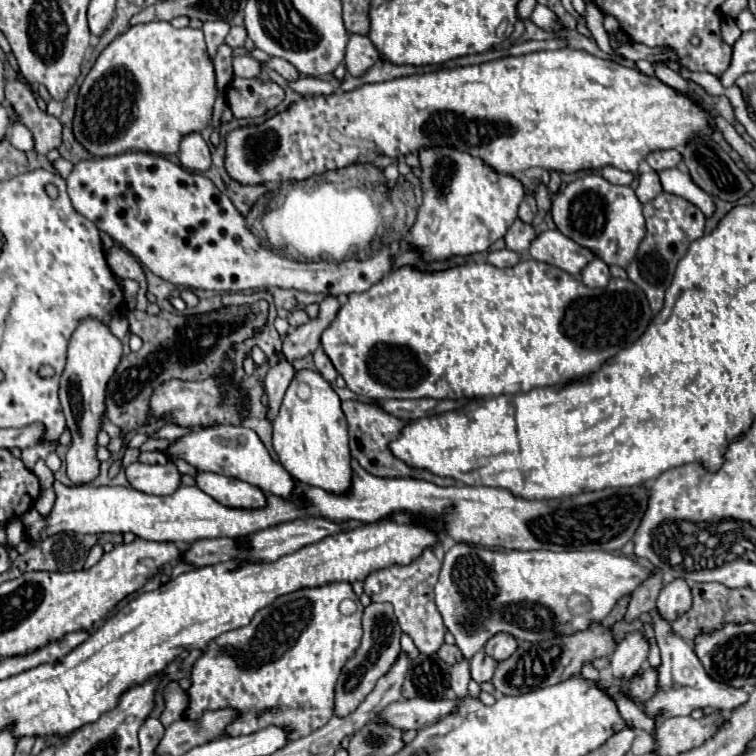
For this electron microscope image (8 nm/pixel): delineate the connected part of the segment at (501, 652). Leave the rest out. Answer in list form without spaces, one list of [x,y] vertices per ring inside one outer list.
[[[502,632],[502,634],[496,634],[494,638],[490,638],[488,642],[486,642],[486,646],[484,646],[484,650],[494,658],[494,660],[506,660],[510,654],[514,654],[514,650],[518,648],[518,642],[516,642],[516,638],[512,636],[512,634],[506,634],[506,632]]]

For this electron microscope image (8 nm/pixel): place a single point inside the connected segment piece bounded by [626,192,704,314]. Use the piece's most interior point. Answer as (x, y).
(672, 222)

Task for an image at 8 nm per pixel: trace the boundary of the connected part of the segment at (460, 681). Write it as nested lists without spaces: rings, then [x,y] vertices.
[[[462,658],[450,668],[450,686],[456,692],[456,696],[462,698],[462,694],[468,694],[468,682],[470,682],[470,664],[466,658]]]

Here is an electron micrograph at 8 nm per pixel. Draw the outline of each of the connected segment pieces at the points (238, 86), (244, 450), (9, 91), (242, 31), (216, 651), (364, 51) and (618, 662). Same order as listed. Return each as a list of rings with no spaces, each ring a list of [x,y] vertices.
[[[238,78],[224,90],[226,104],[230,106],[234,118],[258,118],[268,110],[276,108],[284,100],[284,88],[276,82],[262,82],[260,78]]]
[[[214,426],[214,428],[196,428],[190,434],[176,438],[166,452],[174,458],[186,460],[190,466],[196,470],[206,470],[206,472],[216,472],[232,478],[242,478],[244,482],[250,482],[258,486],[260,490],[270,490],[270,494],[278,494],[280,498],[286,498],[290,494],[290,486],[294,486],[292,476],[270,458],[268,450],[252,432],[250,428],[244,426]]]
[[[6,80],[6,100],[14,104],[18,120],[34,132],[36,152],[48,154],[52,148],[58,148],[62,142],[62,124],[58,118],[42,112],[32,96],[32,92],[18,80]]]
[[[232,26],[230,34],[226,36],[226,44],[232,46],[232,48],[238,48],[238,46],[244,46],[244,40],[246,40],[246,38],[248,38],[246,28],[242,28],[242,26]]]
[[[332,582],[320,588],[304,588],[276,598],[270,606],[258,610],[248,626],[224,632],[208,644],[208,650],[196,660],[192,670],[186,718],[196,720],[204,710],[230,706],[238,710],[240,716],[230,724],[228,736],[252,734],[254,730],[262,730],[270,724],[286,728],[290,732],[290,740],[314,732],[334,716],[334,686],[342,666],[346,664],[346,658],[354,654],[362,638],[360,618],[362,604],[350,582]]]
[[[352,34],[346,46],[346,58],[344,64],[352,76],[362,76],[374,62],[380,60],[380,52],[372,44],[368,36],[362,34]]]
[[[634,630],[630,632],[616,648],[614,656],[612,656],[612,672],[614,678],[622,680],[622,678],[632,678],[648,660],[648,652],[650,652],[650,642],[648,638]]]

